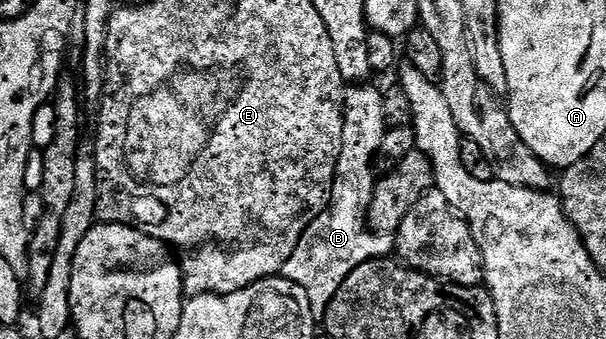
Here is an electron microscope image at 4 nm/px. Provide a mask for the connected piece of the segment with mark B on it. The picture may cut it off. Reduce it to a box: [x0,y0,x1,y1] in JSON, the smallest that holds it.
[282,83,394,318]

